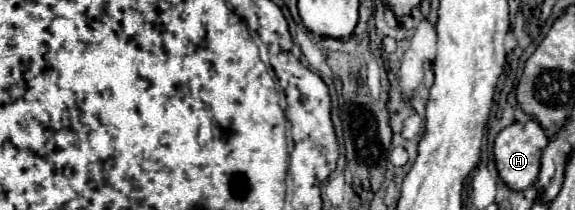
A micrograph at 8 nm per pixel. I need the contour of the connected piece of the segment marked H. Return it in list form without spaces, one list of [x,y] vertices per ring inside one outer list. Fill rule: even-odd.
[[[528,120],[526,124],[510,124],[504,130],[498,132],[494,138],[494,162],[496,170],[506,186],[512,186],[512,190],[524,190],[532,186],[540,172],[540,154],[542,148],[548,144],[548,136],[544,134],[542,126],[536,120]]]

